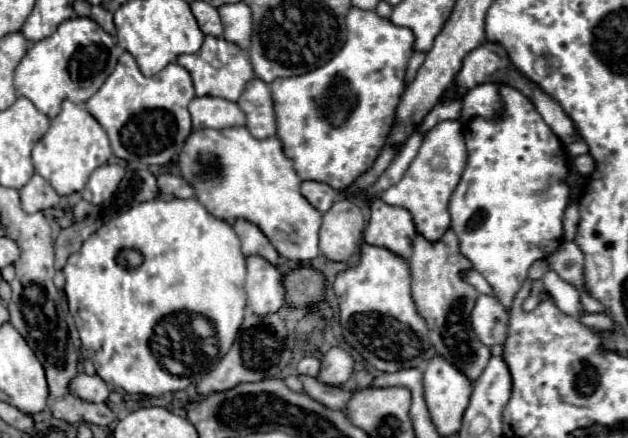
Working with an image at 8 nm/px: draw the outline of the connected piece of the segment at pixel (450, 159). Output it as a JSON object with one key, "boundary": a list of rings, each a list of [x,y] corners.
{"boundary":[[[453,120],[439,122],[425,136],[405,176],[395,186],[381,192],[381,200],[391,206],[407,208],[415,220],[417,232],[427,236],[427,240],[439,240],[439,236],[443,236],[443,232],[451,224],[447,204],[465,166],[467,166],[467,148],[465,148],[463,132],[461,132],[461,122],[453,122]]]}

